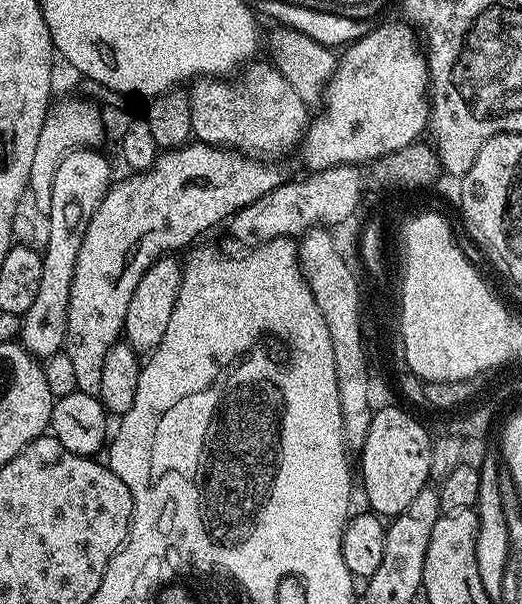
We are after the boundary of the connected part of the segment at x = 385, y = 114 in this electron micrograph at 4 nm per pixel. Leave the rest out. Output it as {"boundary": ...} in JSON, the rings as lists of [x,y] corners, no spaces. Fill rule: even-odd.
{"boundary":[[[402,23],[375,26],[366,36],[360,37],[342,51],[344,53],[337,60],[334,75],[324,92],[326,112],[309,120],[302,137],[300,152],[302,151],[302,163],[307,167],[307,172],[363,165],[362,163],[370,163],[378,158],[381,160],[385,156],[396,154],[400,149],[411,147],[423,138],[430,122],[430,74],[426,69],[426,57],[420,46],[419,36],[411,26]]]}

